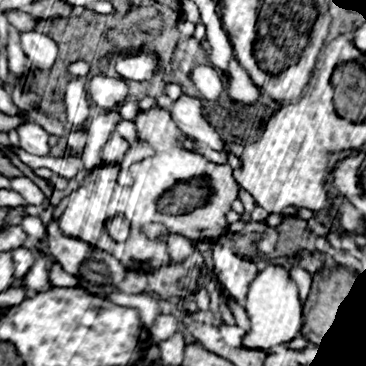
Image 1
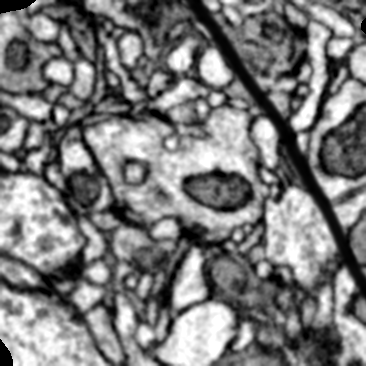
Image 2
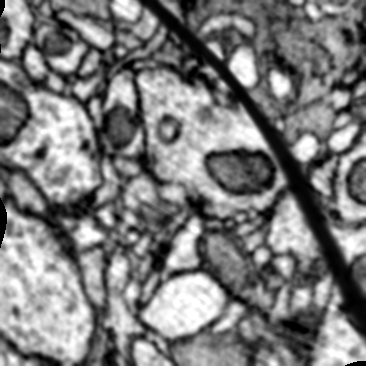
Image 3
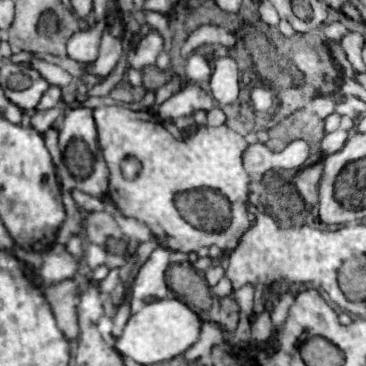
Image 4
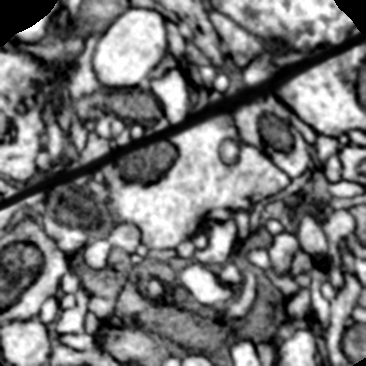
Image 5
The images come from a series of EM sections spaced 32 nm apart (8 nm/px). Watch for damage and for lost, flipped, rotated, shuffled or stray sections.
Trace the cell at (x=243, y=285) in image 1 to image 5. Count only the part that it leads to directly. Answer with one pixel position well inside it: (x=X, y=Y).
(x=170, y=92)

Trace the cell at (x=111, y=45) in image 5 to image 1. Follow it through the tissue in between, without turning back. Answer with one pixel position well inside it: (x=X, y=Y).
(x=273, y=306)

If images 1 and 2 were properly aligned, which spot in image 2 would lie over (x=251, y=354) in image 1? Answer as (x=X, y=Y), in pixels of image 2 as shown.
(x=148, y=361)

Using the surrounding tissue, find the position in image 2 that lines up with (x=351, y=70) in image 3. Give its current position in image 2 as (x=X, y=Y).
(x=288, y=58)

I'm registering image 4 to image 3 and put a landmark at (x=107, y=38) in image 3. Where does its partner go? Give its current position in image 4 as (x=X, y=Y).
(x=65, y=76)

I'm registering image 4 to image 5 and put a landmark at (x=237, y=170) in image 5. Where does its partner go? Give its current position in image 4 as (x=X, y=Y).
(x=133, y=150)

